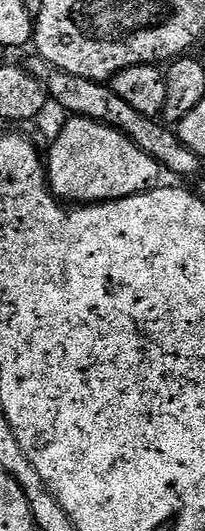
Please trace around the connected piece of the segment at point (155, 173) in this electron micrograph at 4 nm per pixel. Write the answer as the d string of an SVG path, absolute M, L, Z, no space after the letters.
M76 116L57 134L47 154L49 189L65 204L118 201L147 193L162 181L163 169L123 132Z

